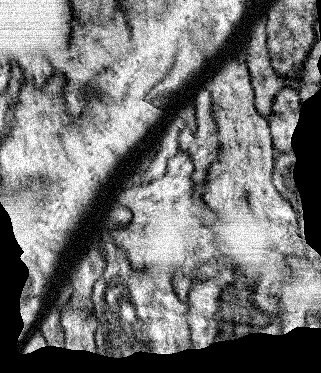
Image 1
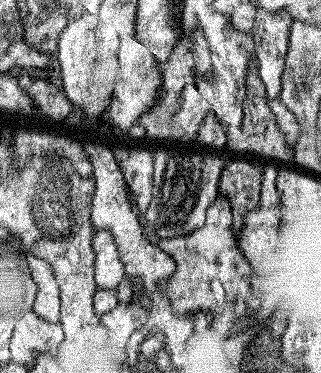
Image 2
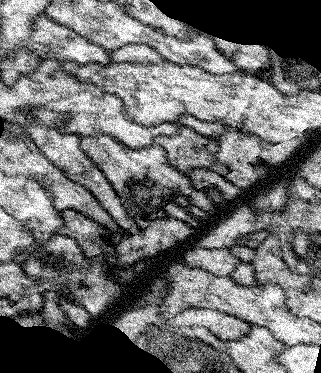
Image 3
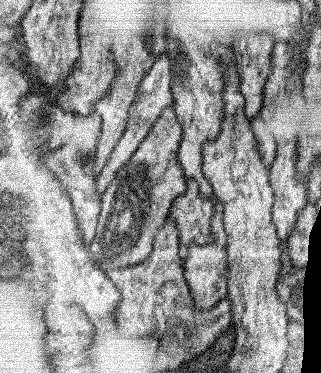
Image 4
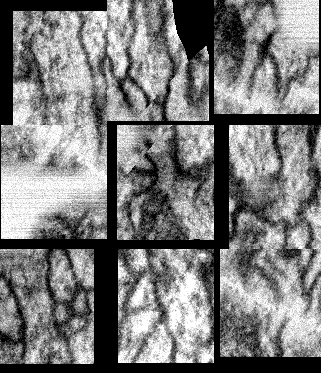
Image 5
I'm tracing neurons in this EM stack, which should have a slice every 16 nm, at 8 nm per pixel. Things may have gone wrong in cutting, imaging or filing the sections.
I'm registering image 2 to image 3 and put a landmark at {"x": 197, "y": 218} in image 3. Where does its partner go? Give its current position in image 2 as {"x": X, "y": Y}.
{"x": 160, "y": 193}

